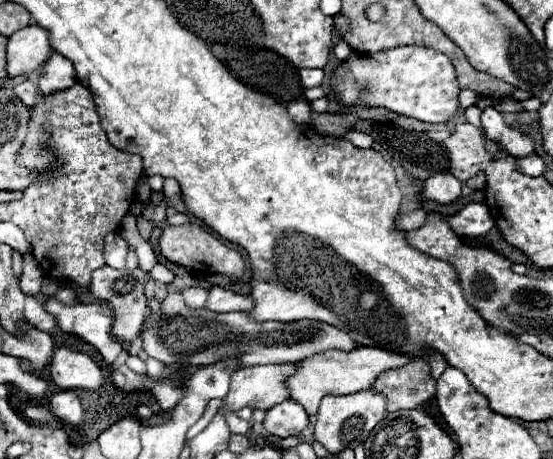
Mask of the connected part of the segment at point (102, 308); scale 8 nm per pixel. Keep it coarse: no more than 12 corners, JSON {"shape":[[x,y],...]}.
{"shape":[[40,299],[62,333],[90,343],[110,365],[122,351],[106,303]]}

